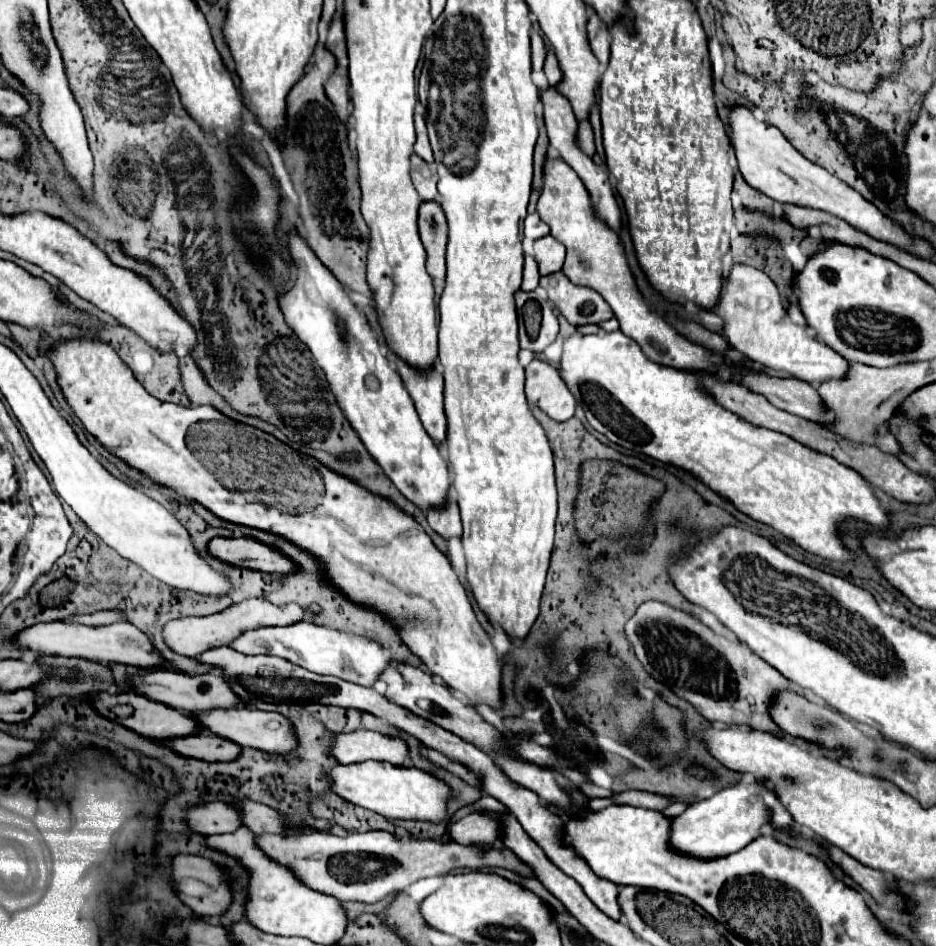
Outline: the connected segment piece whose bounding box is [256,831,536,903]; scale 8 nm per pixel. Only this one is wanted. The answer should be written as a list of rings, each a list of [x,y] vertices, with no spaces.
[[[366,831],[350,833],[346,837],[336,837],[330,833],[314,833],[300,837],[282,835],[258,835],[258,845],[264,853],[278,859],[284,865],[296,869],[296,873],[306,881],[310,889],[320,889],[332,893],[342,901],[362,901],[376,903],[386,897],[394,897],[408,889],[422,877],[448,875],[454,869],[480,869],[480,867],[502,867],[520,877],[536,877],[534,869],[528,867],[516,853],[506,845],[500,849],[488,847],[480,849],[476,845],[462,845],[454,839],[424,839],[424,837],[396,837],[388,831]]]

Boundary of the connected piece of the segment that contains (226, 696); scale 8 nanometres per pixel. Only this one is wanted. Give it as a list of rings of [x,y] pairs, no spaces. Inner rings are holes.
[[[156,669],[152,671],[150,675],[146,677],[136,677],[132,679],[134,683],[134,689],[138,693],[142,693],[144,697],[152,699],[152,701],[160,701],[168,707],[174,707],[174,709],[180,709],[180,711],[210,711],[210,709],[242,709],[242,707],[248,707],[246,699],[238,697],[234,691],[232,691],[232,685],[216,675],[216,673],[204,673],[204,675],[182,675],[182,673],[174,673],[174,671],[168,671],[168,669]]]

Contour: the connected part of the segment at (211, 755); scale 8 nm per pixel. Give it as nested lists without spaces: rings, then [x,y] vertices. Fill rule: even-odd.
[[[198,733],[190,737],[170,739],[170,741],[164,741],[164,745],[172,747],[180,755],[196,757],[204,761],[234,761],[242,753],[240,745],[234,745],[232,741],[212,733]]]

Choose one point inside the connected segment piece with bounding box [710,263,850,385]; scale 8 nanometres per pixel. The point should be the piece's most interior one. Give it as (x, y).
(751, 309)

